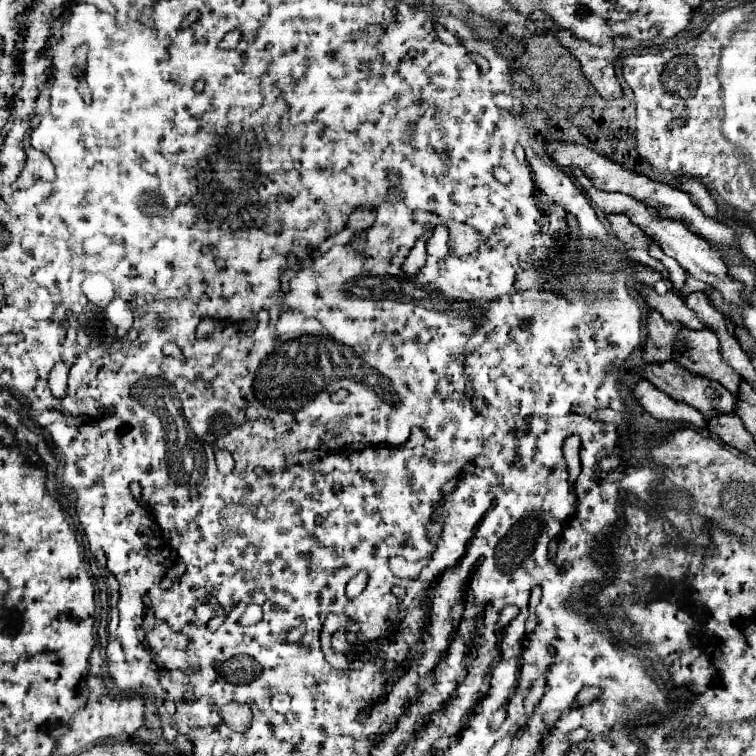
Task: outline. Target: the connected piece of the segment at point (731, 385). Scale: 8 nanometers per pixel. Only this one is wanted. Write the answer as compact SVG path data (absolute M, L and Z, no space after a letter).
M682 329L680 339L690 349L686 355L680 355L676 359L682 367L686 367L690 373L722 383L732 395L738 395L738 385L742 377L728 363L724 363L720 353L720 341L712 331Z

